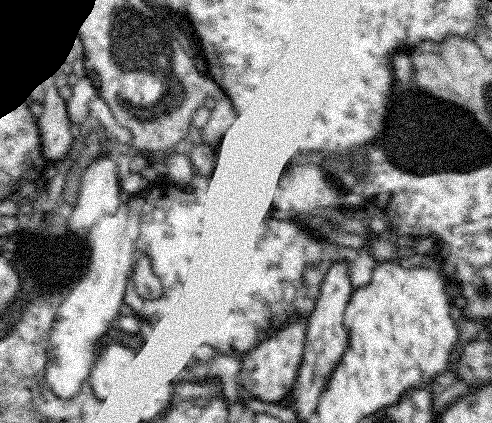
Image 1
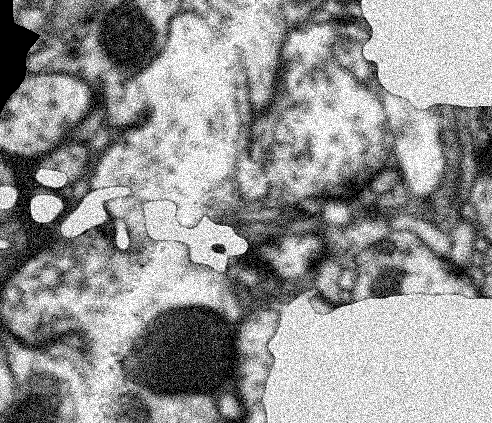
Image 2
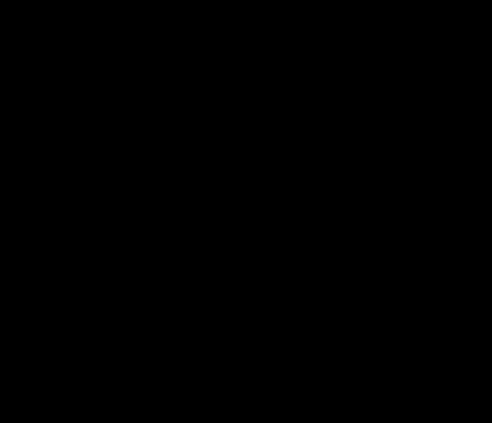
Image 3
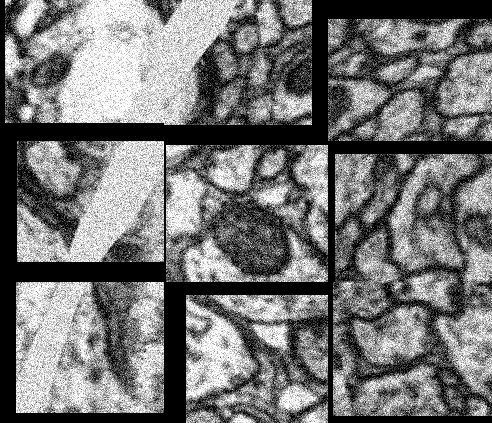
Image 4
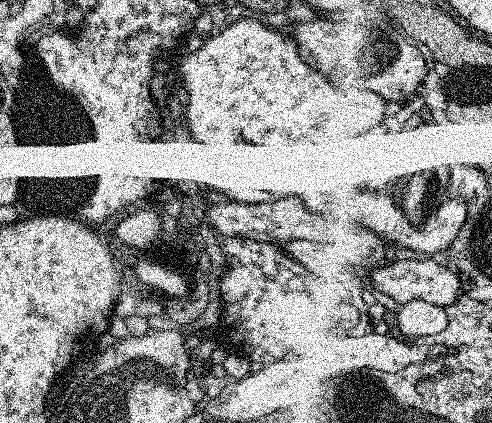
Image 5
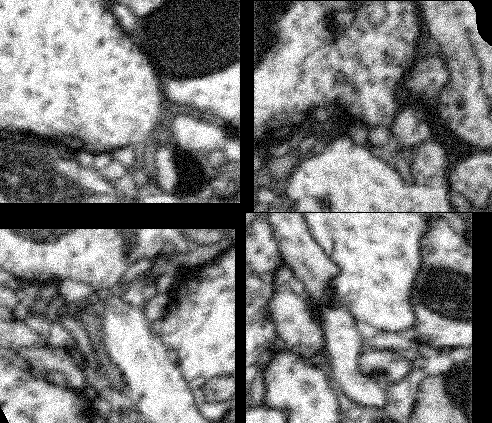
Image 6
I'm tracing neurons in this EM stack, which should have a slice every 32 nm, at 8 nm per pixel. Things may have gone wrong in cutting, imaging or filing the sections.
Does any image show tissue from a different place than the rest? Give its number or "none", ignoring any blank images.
4

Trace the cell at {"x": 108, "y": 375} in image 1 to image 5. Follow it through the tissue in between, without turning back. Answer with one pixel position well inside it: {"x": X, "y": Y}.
{"x": 422, "y": 319}

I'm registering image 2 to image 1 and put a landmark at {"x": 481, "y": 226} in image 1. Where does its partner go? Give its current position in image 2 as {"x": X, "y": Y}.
{"x": 108, "y": 293}

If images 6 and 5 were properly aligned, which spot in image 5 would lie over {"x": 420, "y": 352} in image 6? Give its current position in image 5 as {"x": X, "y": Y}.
{"x": 415, "y": 107}

